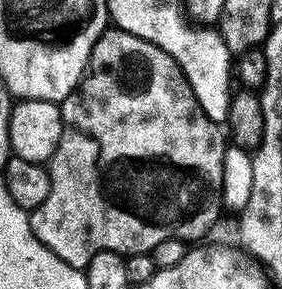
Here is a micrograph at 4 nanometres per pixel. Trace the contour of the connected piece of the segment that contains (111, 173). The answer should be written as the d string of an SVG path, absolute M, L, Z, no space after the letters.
M107 29L95 41L91 49L89 63L85 74L81 76L77 90L72 91L65 99L60 100L63 133L59 137L59 145L48 161L49 176L51 177L51 193L47 193L47 201L41 207L36 207L29 216L29 224L35 237L55 257L67 261L67 265L84 268L100 251L114 251L120 255L144 255L152 253L159 241L180 239L182 241L201 241L205 234L217 223L217 218L223 212L221 202L221 186L223 185L223 165L225 164L225 148L227 135L220 131L214 120L207 118L181 66L175 62L163 49L145 39L135 37L120 29Z

